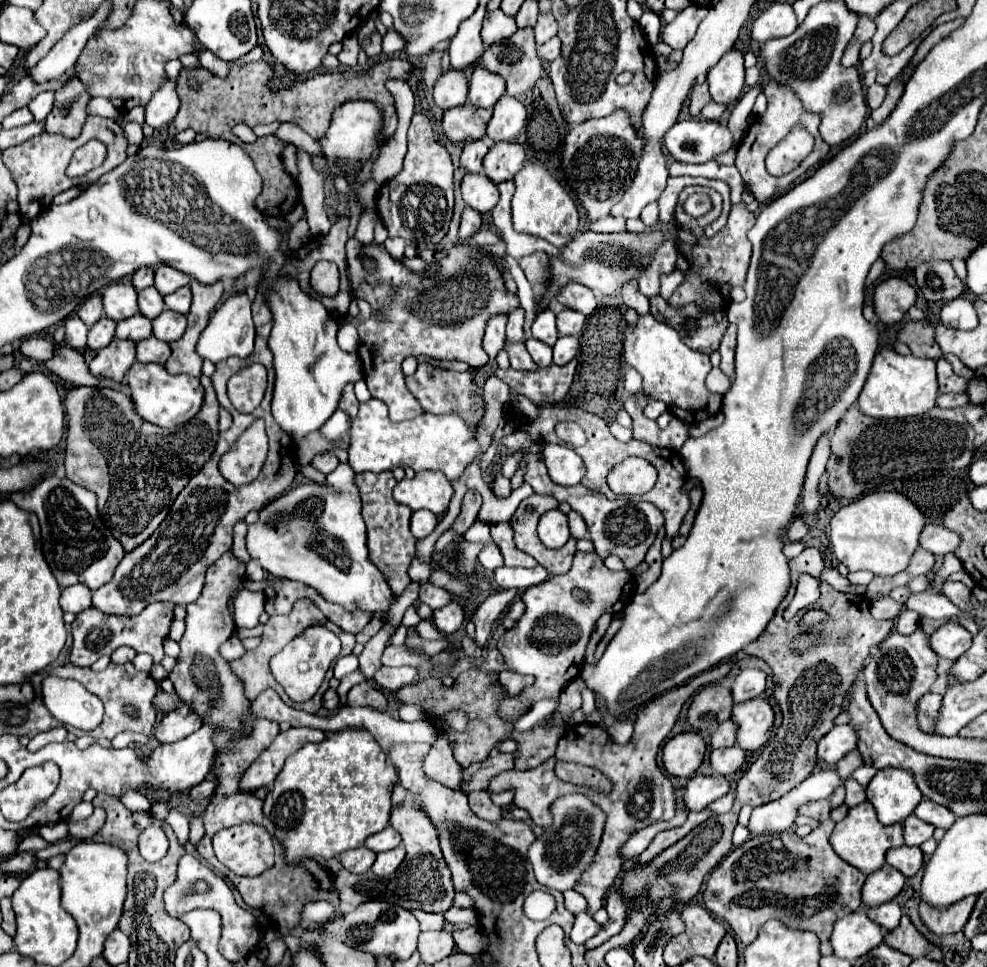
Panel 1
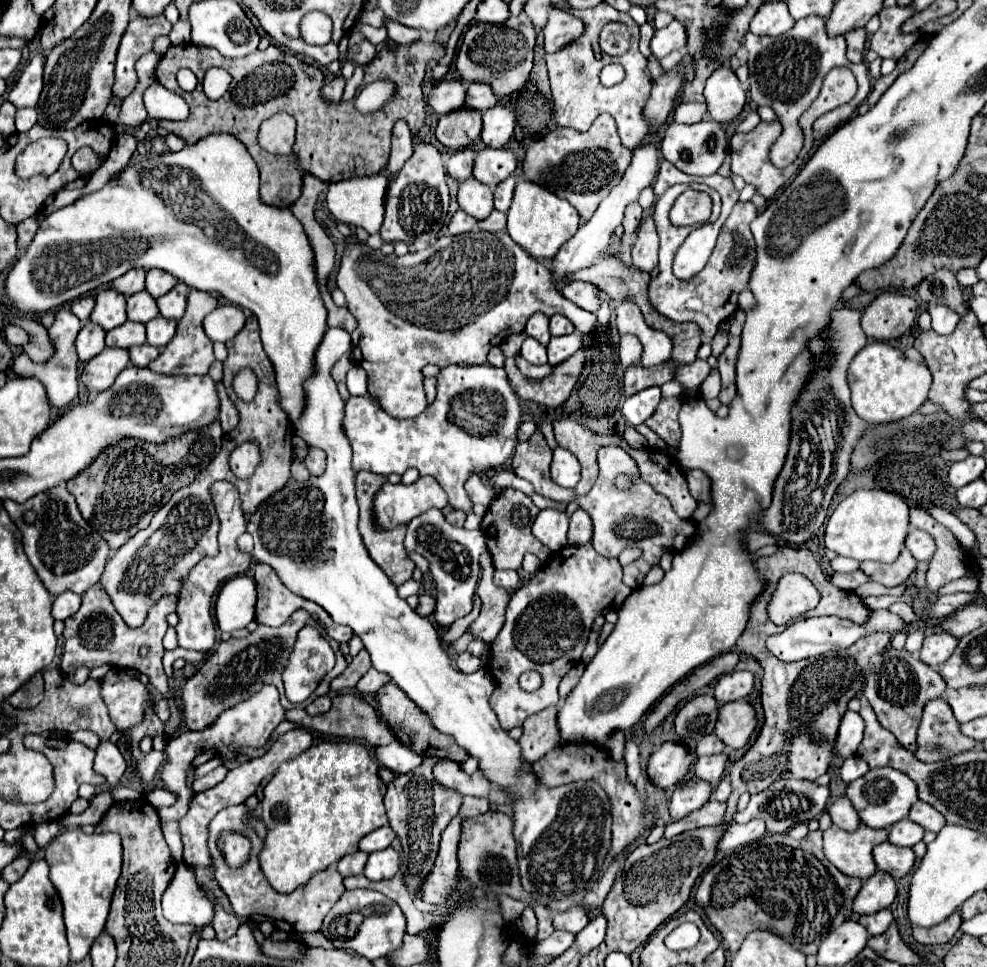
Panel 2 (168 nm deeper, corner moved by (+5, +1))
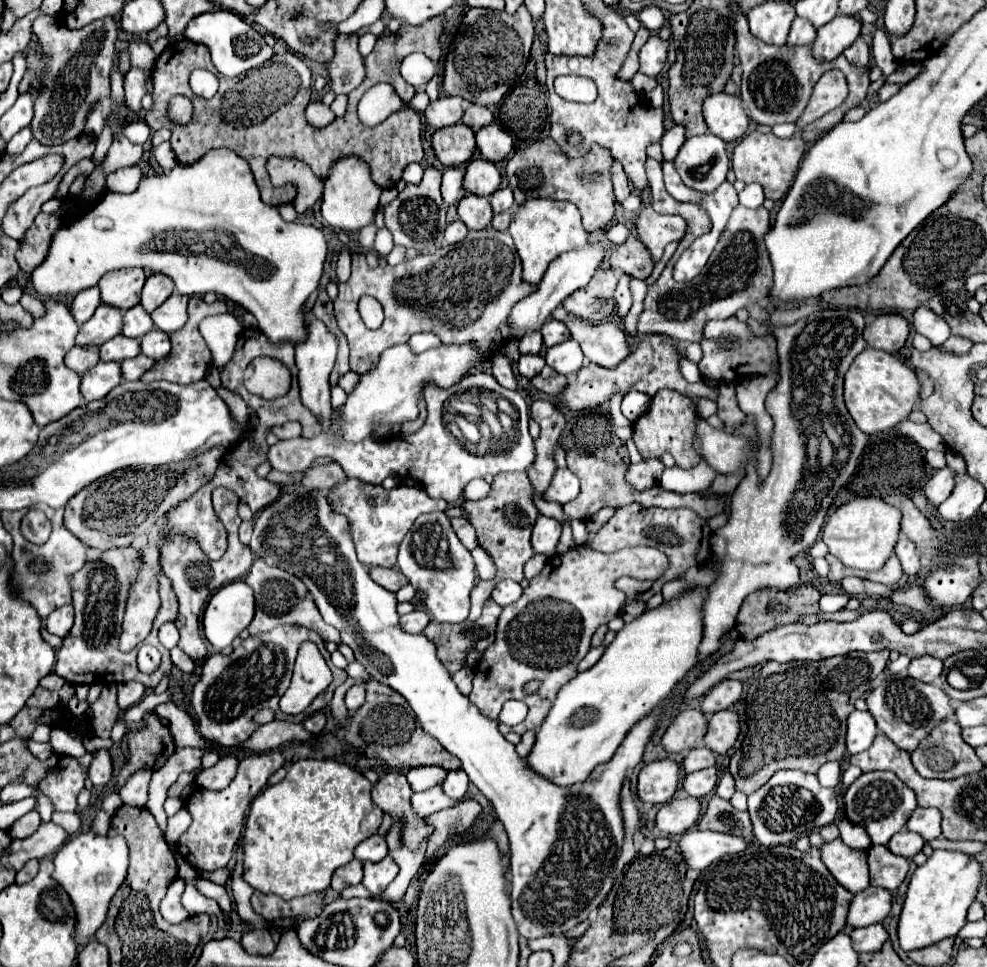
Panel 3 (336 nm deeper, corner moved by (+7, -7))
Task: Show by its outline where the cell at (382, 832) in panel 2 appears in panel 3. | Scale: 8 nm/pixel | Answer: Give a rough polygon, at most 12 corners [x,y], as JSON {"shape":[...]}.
{"shape":[[370,836],[354,850],[362,862],[378,862],[388,854],[384,836]]}

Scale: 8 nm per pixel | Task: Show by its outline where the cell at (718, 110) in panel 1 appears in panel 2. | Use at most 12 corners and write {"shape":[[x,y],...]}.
{"shape":[[678,104],[674,122],[696,124],[706,114],[706,104]]}

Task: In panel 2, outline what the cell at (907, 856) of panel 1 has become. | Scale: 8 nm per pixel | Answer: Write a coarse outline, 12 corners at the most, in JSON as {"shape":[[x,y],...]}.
{"shape":[[890,842],[872,850],[878,870],[896,880],[912,870],[912,848]]}

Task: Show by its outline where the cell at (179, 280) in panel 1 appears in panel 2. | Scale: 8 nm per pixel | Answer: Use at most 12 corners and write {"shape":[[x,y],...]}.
{"shape":[[158,268],[146,272],[146,292],[160,298],[178,280]]}

